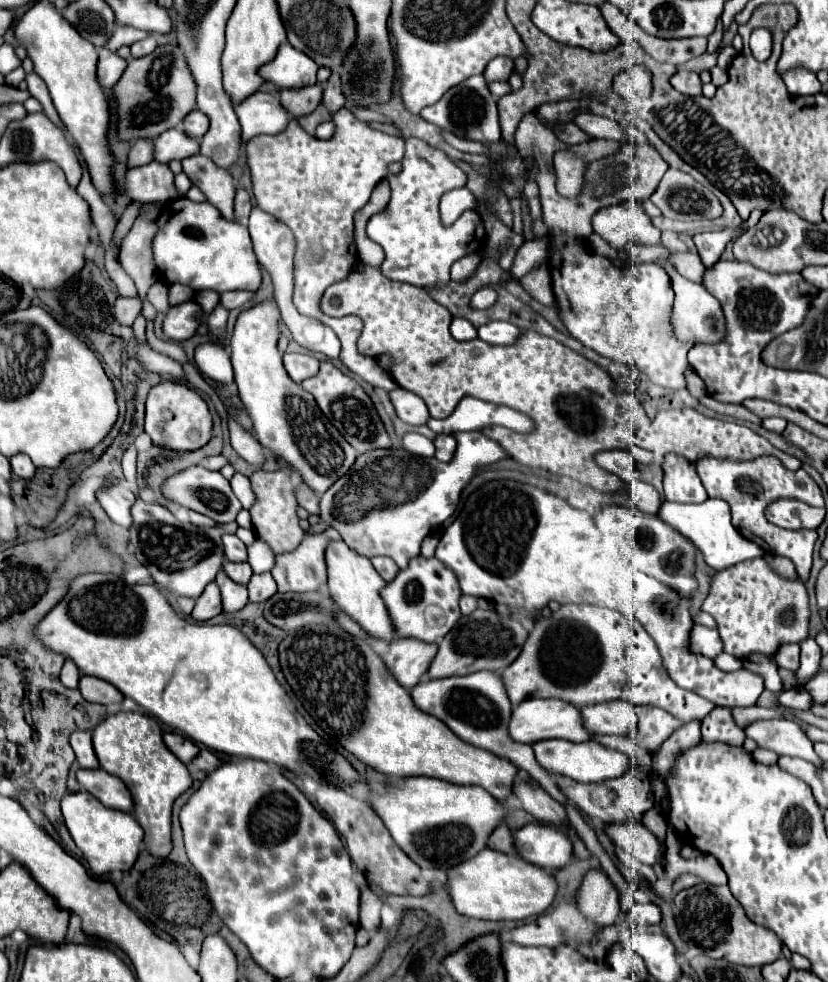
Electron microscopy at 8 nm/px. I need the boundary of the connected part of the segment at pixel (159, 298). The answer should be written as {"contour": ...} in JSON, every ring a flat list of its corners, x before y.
{"contour":[[156,281,156,283,150,287,150,291,148,291,148,301,156,307,156,311,166,313,166,311,170,309,170,305,168,305,168,287,166,287,166,283]]}

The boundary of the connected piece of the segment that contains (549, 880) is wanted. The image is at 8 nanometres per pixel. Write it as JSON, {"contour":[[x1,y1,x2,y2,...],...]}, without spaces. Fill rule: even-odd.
{"contour":[[482,849,468,861,448,869,448,891,458,913,476,919,508,919,520,921,544,913,554,897,558,883,552,873,524,861,518,855,506,855,492,849]]}

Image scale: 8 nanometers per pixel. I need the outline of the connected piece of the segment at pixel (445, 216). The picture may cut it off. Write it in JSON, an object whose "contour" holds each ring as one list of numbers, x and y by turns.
{"contour":[[466,187,448,191,442,197,442,201,440,201,440,217,442,217,442,223,444,225,452,225,468,209,478,211,478,209,482,209,482,203]]}

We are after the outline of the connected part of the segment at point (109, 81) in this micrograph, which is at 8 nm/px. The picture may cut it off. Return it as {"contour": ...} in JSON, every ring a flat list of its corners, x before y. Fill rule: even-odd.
{"contour":[[104,47,98,51,98,55,100,55,98,57,98,69,96,69,98,83,104,87,104,93,110,95,112,87,116,85,116,81,120,79,120,75,126,69,126,61]]}

